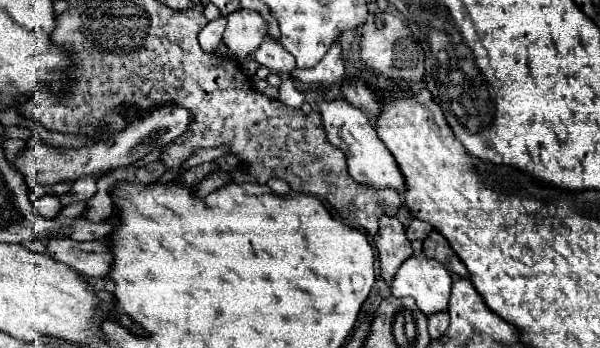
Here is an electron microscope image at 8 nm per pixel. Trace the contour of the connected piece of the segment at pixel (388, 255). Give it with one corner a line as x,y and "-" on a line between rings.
382,216
380,230
374,236
374,246
380,254
380,272
386,282
390,282
400,268
400,264
414,254
406,230
396,216

